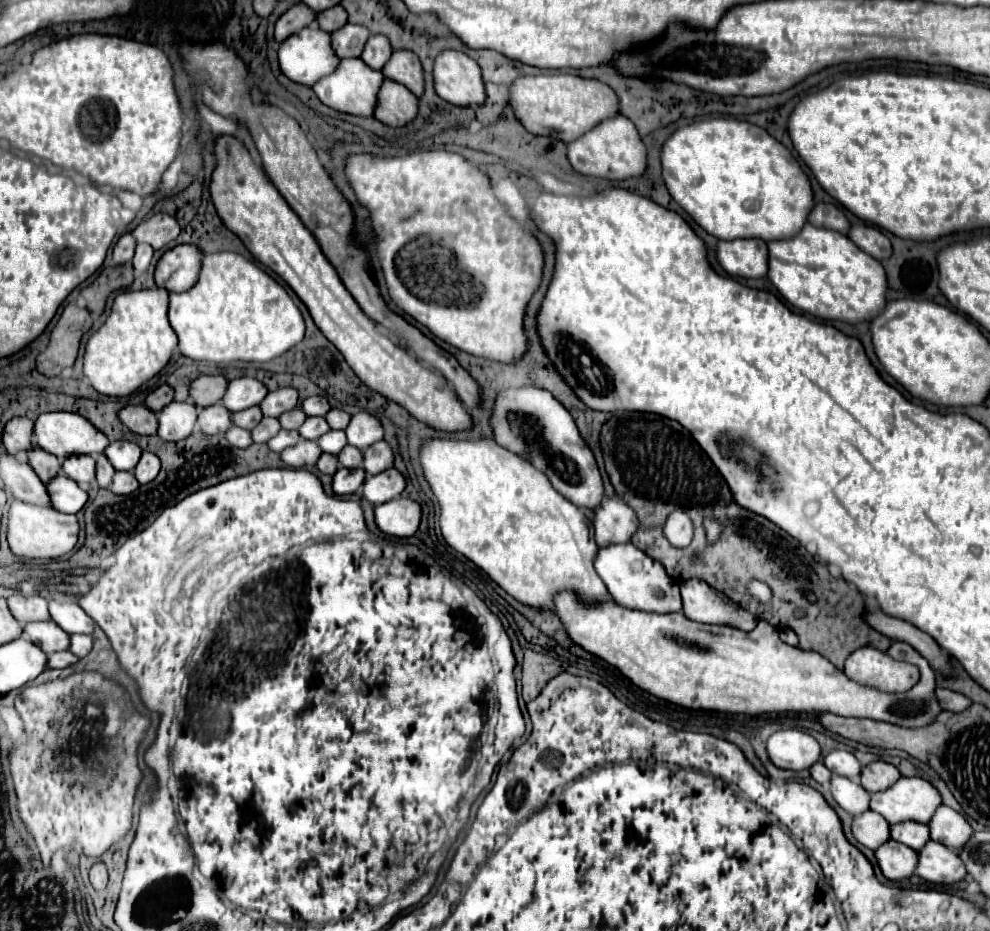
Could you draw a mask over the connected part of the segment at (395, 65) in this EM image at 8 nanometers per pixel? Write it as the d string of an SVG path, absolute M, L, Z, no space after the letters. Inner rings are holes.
M394 49L388 63L382 67L384 77L406 85L416 97L422 95L424 77L422 77L422 65L416 57L416 53L408 49Z

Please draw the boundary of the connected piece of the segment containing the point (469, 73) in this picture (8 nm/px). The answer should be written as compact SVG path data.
M442 51L434 59L434 89L452 105L480 105L486 99L480 67L460 51Z

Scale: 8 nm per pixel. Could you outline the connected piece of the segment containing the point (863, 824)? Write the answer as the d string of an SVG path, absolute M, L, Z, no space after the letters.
M864 811L852 819L854 839L868 849L876 849L880 847L880 843L886 843L890 839L888 827L888 821L874 811Z

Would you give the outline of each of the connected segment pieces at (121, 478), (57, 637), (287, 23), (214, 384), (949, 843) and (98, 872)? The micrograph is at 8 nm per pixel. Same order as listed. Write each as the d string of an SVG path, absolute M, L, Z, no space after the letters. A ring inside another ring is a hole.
M120 471L114 475L114 481L110 485L110 491L116 493L116 495L128 495L132 491L136 491L140 487L140 483L136 481L134 473L130 471Z
M30 621L24 625L24 637L38 645L46 655L68 649L68 633L54 621Z
M304 3L292 5L292 7L288 7L288 9L280 15L280 19L276 21L276 25L274 25L274 39L276 39L278 43L282 43L288 35L292 35L292 33L296 33L296 31L308 27L314 19L316 19L314 11L308 9Z
M198 377L190 385L190 399L196 407L208 407L222 399L228 381L224 377Z
M946 805L936 809L928 827L932 841L938 841L954 851L960 851L960 847L968 841L968 835L972 835L972 827L968 825L968 821Z
M102 861L94 863L94 867L90 869L90 883L96 891L104 891L106 889L106 883L108 883L108 873L106 873L106 867Z

